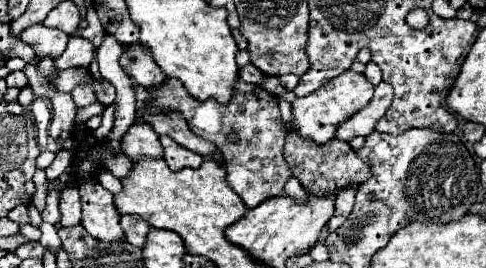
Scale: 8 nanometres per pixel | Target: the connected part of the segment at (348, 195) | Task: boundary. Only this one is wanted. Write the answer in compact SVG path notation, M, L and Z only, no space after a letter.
M342 188L338 192L336 210L328 222L328 232L334 232L336 228L340 228L344 224L344 220L350 216L350 212L354 208L354 196L356 196L356 188Z

